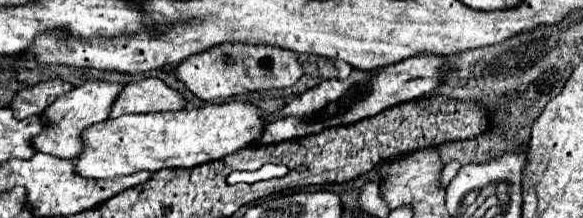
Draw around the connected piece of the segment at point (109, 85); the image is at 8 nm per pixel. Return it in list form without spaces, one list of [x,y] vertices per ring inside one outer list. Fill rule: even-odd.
[[[86,82],[86,84],[70,90],[68,94],[60,96],[54,104],[50,104],[46,108],[44,116],[52,122],[52,126],[34,138],[34,148],[38,152],[52,154],[58,158],[72,158],[72,160],[78,158],[80,150],[84,148],[84,142],[82,142],[84,130],[90,128],[92,124],[108,120],[110,104],[114,104],[114,98],[118,98],[118,92],[122,90],[122,86],[126,86],[126,84],[120,84],[120,82]]]

